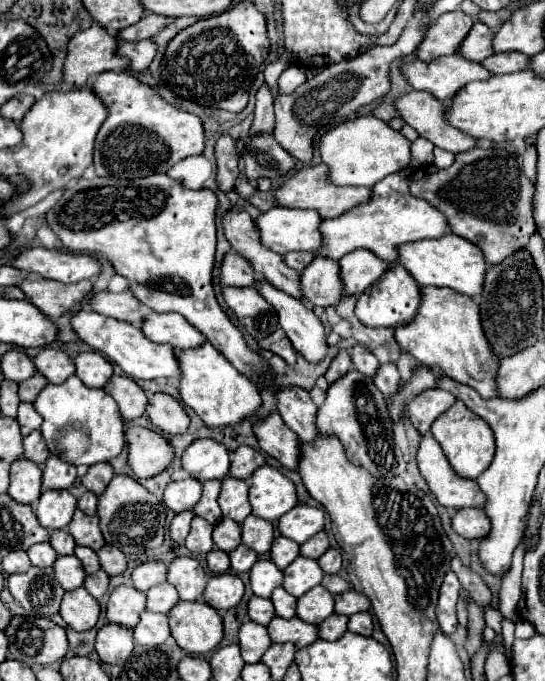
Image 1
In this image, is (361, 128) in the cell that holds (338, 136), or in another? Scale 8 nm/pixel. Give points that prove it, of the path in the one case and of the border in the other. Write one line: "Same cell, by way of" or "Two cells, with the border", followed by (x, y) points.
Same cell, by way of (348, 134)

